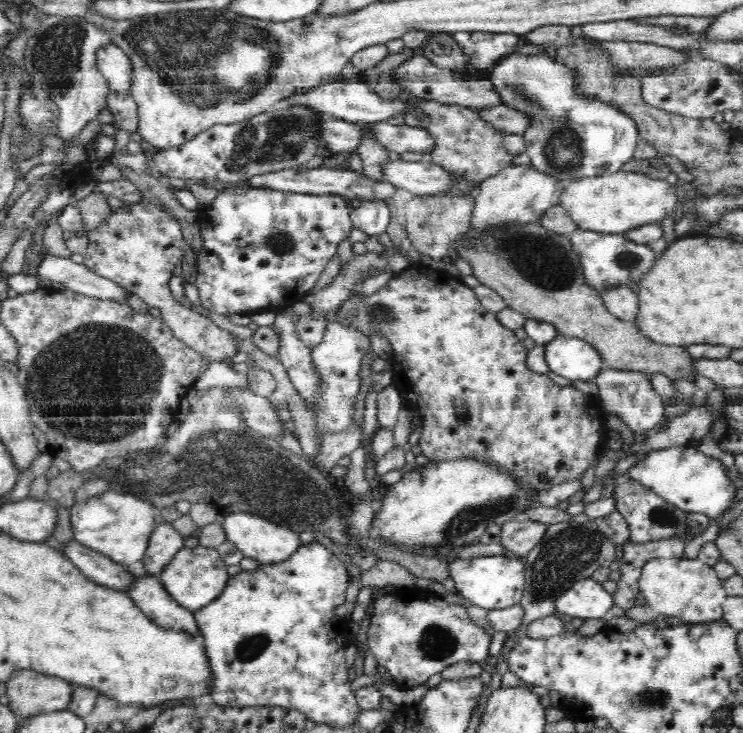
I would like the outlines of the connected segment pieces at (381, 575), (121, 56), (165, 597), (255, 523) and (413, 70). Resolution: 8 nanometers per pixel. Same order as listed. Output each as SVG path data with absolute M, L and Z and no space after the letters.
M388 559L381 560L376 567L360 576L364 588L387 586L408 588L416 582L417 578L408 569Z
M118 47L97 50L97 68L107 80L109 89L116 92L128 91L132 85L133 69L129 57Z
M158 576L136 577L134 586L128 587L127 593L156 625L168 630L184 632L194 639L203 638L203 632L198 627L194 611L180 605L164 588Z
M246 512L232 513L223 517L221 522L227 540L234 543L244 557L257 560L260 564L274 564L288 560L302 545L298 533Z
M416 51L412 58L393 70L392 77L396 79L402 90L408 90L415 99L425 100L425 102L437 101L470 109L490 109L502 104L489 79L456 78L450 69L440 69L428 61L421 51Z

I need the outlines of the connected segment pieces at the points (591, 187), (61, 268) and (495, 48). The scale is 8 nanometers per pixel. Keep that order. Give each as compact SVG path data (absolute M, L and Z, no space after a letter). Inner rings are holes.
M619 171L572 180L560 196L559 204L580 229L622 233L664 218L677 218L678 193L666 179L653 179L638 172Z
M48 254L38 266L38 276L60 282L77 293L99 297L102 300L120 300L127 303L130 291L120 287L113 280L105 279L90 270L84 263L76 263L70 258Z
M456 32L450 34L454 43L462 49L462 55L478 68L496 66L500 58L517 49L519 36L510 33Z

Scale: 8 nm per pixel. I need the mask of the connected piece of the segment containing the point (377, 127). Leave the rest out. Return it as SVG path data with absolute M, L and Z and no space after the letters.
M384 120L370 122L373 134L377 142L380 142L388 151L397 152L420 152L428 148L431 140L429 134L421 127L406 125L390 125Z

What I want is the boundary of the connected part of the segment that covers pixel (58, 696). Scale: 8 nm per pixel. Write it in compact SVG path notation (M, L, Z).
M30 668L17 669L5 683L7 705L16 717L66 709L74 688L74 684L63 677L46 676Z

